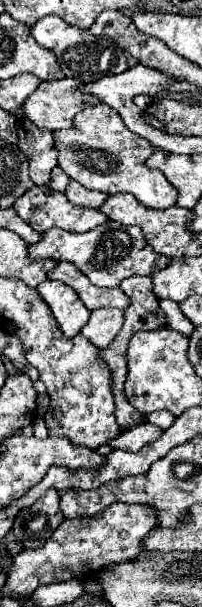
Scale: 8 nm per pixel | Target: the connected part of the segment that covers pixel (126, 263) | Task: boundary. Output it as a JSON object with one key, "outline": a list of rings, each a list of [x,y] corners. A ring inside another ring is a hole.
{"outline":[[[107,220],[103,226],[97,226],[95,230],[77,234],[61,228],[51,228],[43,232],[41,242],[31,244],[31,258],[55,258],[55,260],[67,260],[75,264],[95,286],[115,288],[129,276],[151,276],[157,270],[163,270],[171,258],[157,254],[151,250],[151,246],[145,242],[139,226],[123,226],[119,222]]]}

